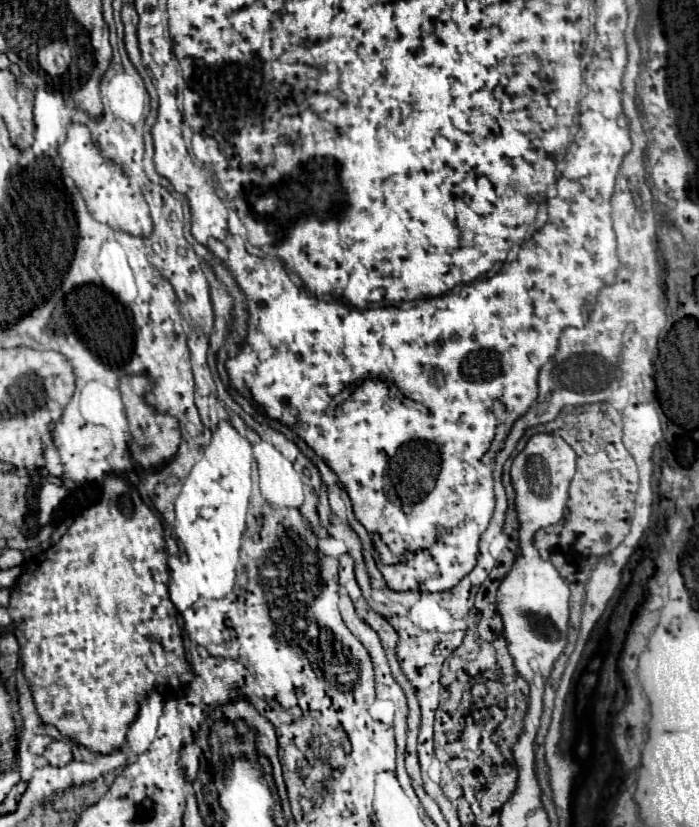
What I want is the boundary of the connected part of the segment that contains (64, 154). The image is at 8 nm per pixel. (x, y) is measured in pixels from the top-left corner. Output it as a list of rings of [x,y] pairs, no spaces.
[[[74,123],[68,129],[68,139],[60,149],[60,159],[64,171],[74,179],[78,191],[82,193],[82,199],[88,205],[90,215],[96,221],[106,223],[112,229],[124,231],[134,237],[148,237],[152,233],[152,217],[138,183],[126,177],[118,165],[102,159],[100,151],[90,139],[90,131],[84,125]]]

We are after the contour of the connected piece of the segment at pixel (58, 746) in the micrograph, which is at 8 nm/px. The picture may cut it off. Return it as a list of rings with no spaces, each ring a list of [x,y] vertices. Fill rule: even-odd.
[[[52,741],[52,743],[46,747],[44,757],[48,759],[50,765],[54,765],[54,767],[64,767],[64,765],[68,765],[68,763],[72,761],[72,749],[70,749],[70,745],[64,743],[64,741]]]

